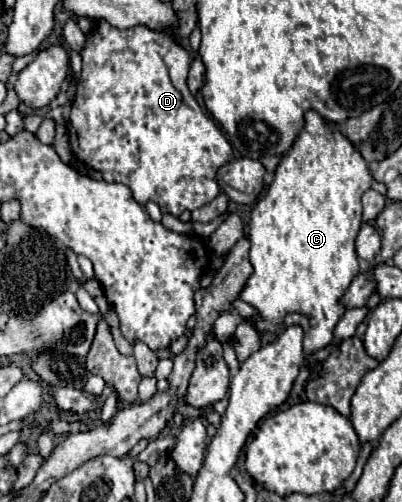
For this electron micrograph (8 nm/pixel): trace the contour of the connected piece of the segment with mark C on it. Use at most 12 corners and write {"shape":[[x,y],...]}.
{"shape":[[319,112],[251,210],[255,330],[333,340],[373,176]]}

